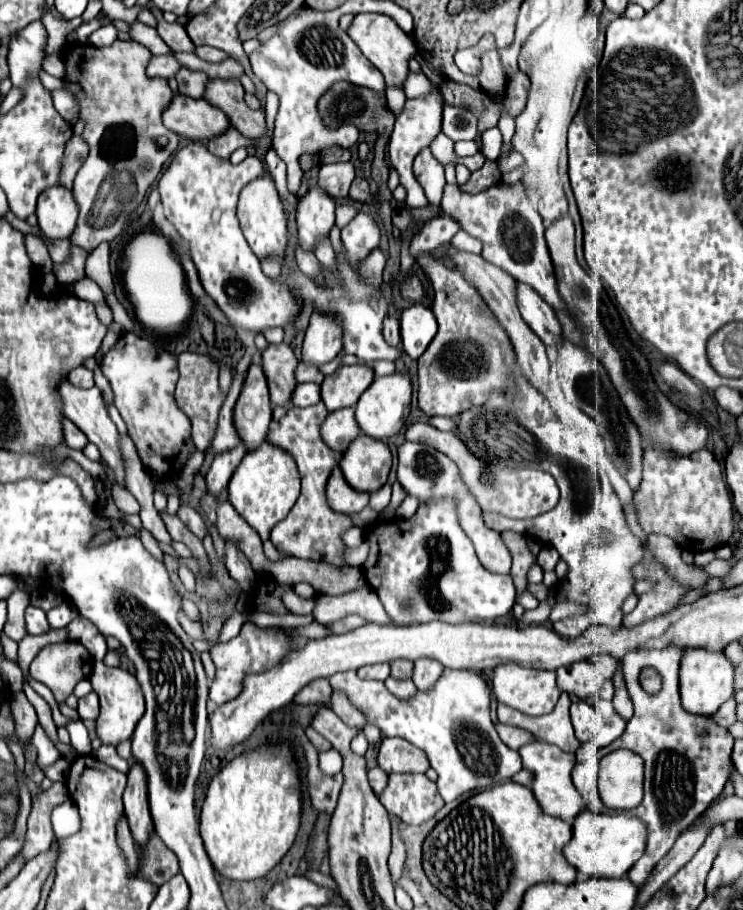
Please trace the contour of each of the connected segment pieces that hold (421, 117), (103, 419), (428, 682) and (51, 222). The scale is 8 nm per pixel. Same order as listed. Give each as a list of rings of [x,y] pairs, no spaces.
[[[417,54],[415,58],[421,64],[423,75],[431,81],[433,91],[427,93],[427,95],[423,95],[423,97],[417,97],[417,99],[407,99],[405,101],[405,107],[395,117],[395,129],[393,129],[391,141],[389,141],[389,163],[397,169],[399,183],[407,189],[407,201],[405,201],[405,205],[407,207],[413,207],[413,209],[419,209],[419,207],[425,207],[427,205],[427,197],[423,193],[423,187],[419,185],[419,181],[413,175],[413,161],[415,161],[415,155],[419,155],[421,149],[429,147],[431,141],[441,133],[441,123],[443,123],[443,117],[441,115],[443,115],[443,105],[445,105],[443,95],[441,95],[441,85],[443,85],[445,79],[421,55]]]
[[[67,379],[63,383],[59,383],[59,393],[61,393],[61,399],[63,399],[63,415],[67,419],[71,419],[85,435],[91,443],[95,443],[101,451],[101,457],[105,461],[105,465],[111,469],[113,473],[113,479],[115,479],[115,485],[119,487],[127,487],[125,485],[125,463],[123,463],[123,455],[121,455],[121,447],[119,447],[119,431],[115,427],[115,423],[111,421],[109,413],[107,413],[107,407],[105,407],[105,401],[101,397],[101,389],[99,387],[93,387],[93,389],[79,389],[79,387],[73,387]]]
[[[419,659],[415,661],[415,673],[413,683],[419,691],[431,691],[431,685],[439,681],[439,675],[443,675],[443,665],[439,665],[433,659]]]
[[[49,187],[39,195],[37,219],[47,239],[67,239],[77,223],[77,201],[67,187]]]

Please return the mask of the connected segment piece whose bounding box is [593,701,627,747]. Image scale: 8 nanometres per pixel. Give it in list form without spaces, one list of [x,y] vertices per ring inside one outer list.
[[[601,701],[599,703],[603,717],[605,717],[605,727],[599,731],[599,735],[593,739],[597,747],[605,747],[609,743],[613,743],[617,737],[621,737],[621,733],[625,731],[625,719],[615,711],[611,701]]]

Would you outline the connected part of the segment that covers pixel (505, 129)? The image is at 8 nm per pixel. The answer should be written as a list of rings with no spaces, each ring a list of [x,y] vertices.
[[[501,109],[501,119],[499,119],[499,125],[497,125],[503,133],[503,149],[501,149],[501,155],[503,153],[509,153],[511,151],[511,137],[515,133],[515,117],[509,115],[505,109]]]

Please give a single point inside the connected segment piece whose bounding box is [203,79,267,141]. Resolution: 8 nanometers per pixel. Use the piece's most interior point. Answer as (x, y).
(227, 94)

